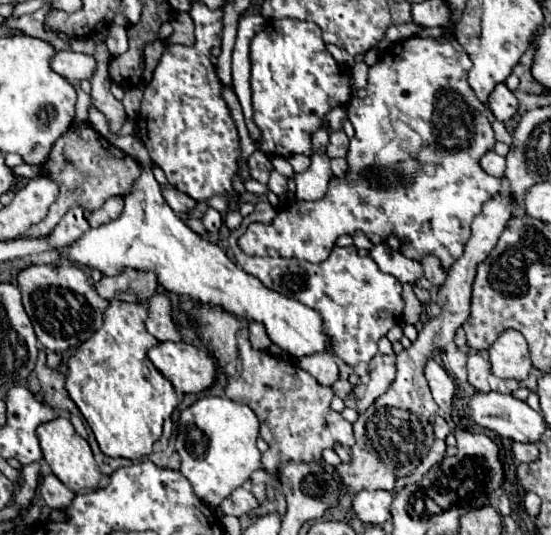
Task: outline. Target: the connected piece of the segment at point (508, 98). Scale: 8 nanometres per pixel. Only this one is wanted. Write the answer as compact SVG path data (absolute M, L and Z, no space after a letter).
M498 83L494 93L490 95L490 109L494 117L502 123L508 123L516 111L518 111L518 99L516 95L506 87L506 83Z

